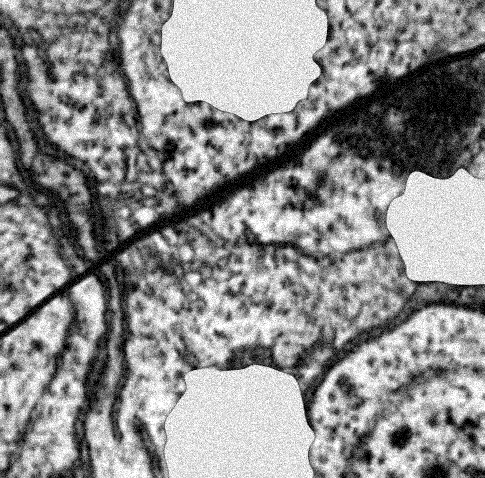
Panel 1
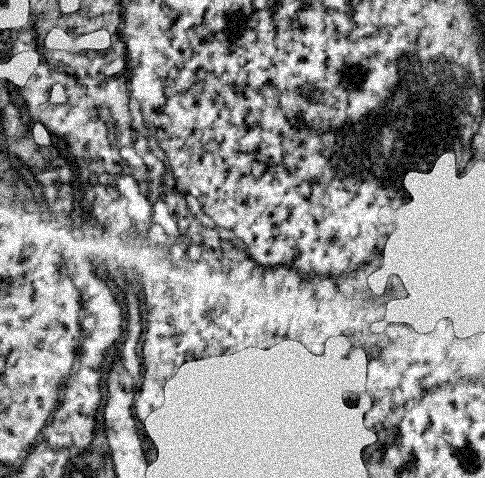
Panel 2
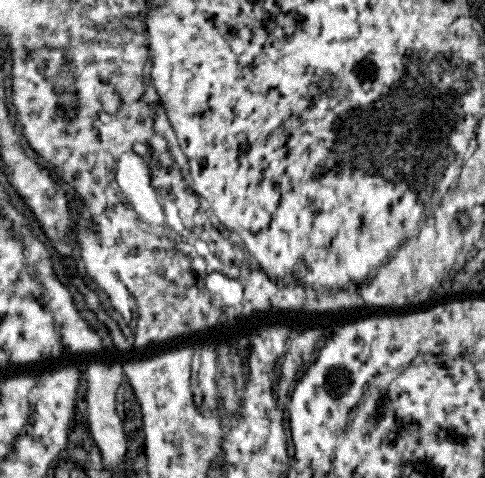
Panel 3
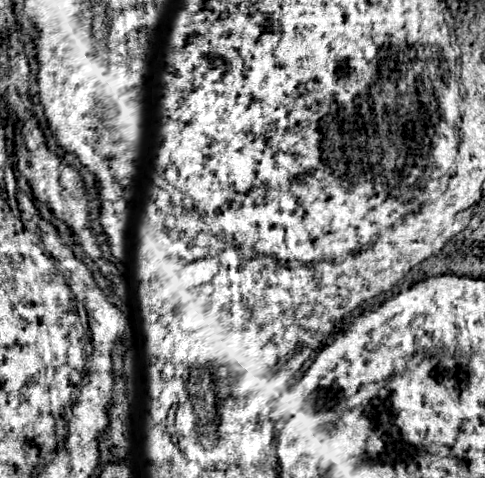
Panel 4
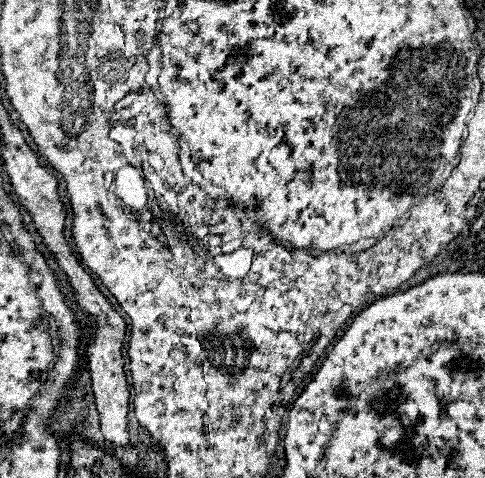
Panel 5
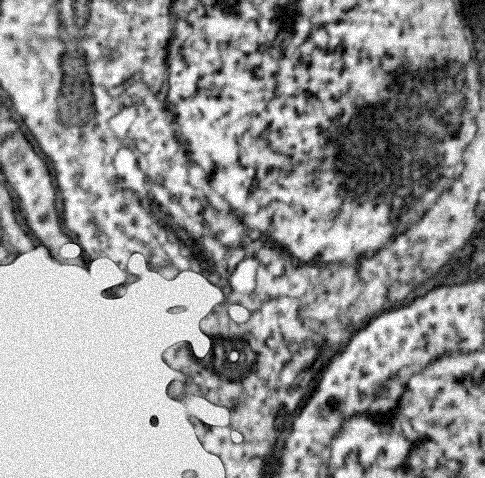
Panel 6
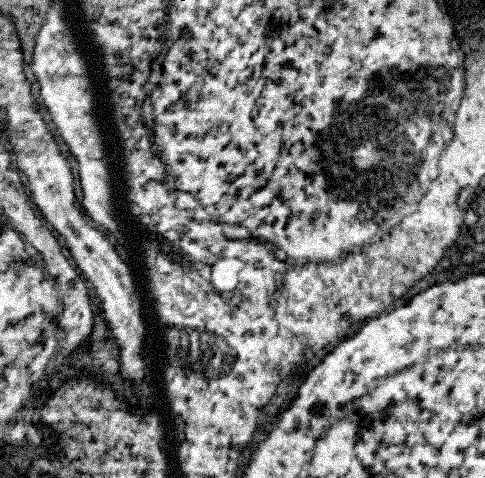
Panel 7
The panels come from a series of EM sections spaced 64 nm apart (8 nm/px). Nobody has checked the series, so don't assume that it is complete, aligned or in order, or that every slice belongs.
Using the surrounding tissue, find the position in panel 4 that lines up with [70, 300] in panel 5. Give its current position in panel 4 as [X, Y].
[95, 295]

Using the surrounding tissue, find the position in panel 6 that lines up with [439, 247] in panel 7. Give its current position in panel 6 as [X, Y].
[448, 246]

